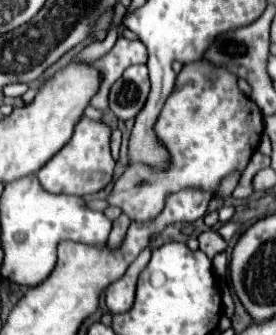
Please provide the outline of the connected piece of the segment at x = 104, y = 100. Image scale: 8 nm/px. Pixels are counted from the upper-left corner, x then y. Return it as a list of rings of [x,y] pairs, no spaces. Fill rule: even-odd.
[[[120,36],[116,40],[114,48],[94,64],[102,74],[102,86],[90,104],[100,110],[106,110],[108,108],[108,92],[110,92],[110,86],[114,84],[114,80],[118,76],[122,76],[122,72],[128,66],[146,64],[146,60],[148,60],[148,52],[142,42],[132,42],[132,40],[126,40]]]

